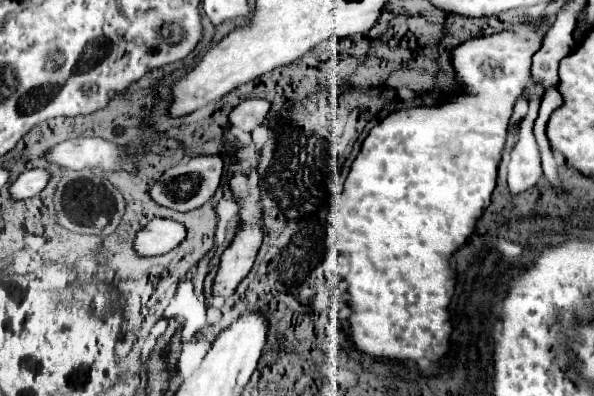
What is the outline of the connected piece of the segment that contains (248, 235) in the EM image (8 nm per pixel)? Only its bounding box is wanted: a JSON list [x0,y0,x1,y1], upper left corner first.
[214,170,262,298]

